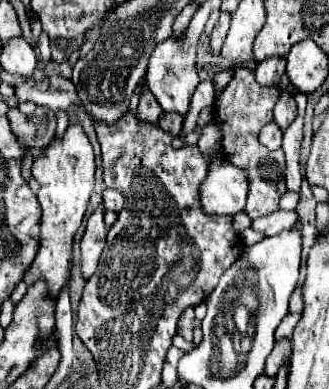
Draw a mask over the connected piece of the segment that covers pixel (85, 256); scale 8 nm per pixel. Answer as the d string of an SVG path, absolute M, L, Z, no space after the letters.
M101 201L99 207L91 213L91 217L87 221L87 227L85 227L85 233L83 233L83 239L81 239L81 263L83 263L81 271L83 271L85 279L95 273L99 255L105 247L107 225L103 221L103 215L105 215L105 205Z

